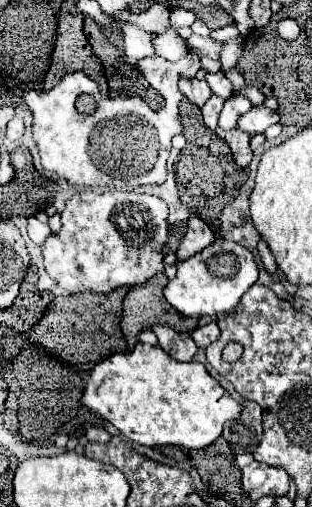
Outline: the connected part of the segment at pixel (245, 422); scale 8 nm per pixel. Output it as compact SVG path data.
M244 400L242 416L236 422L226 422L222 436L234 454L254 452L262 438L262 408L256 402Z

